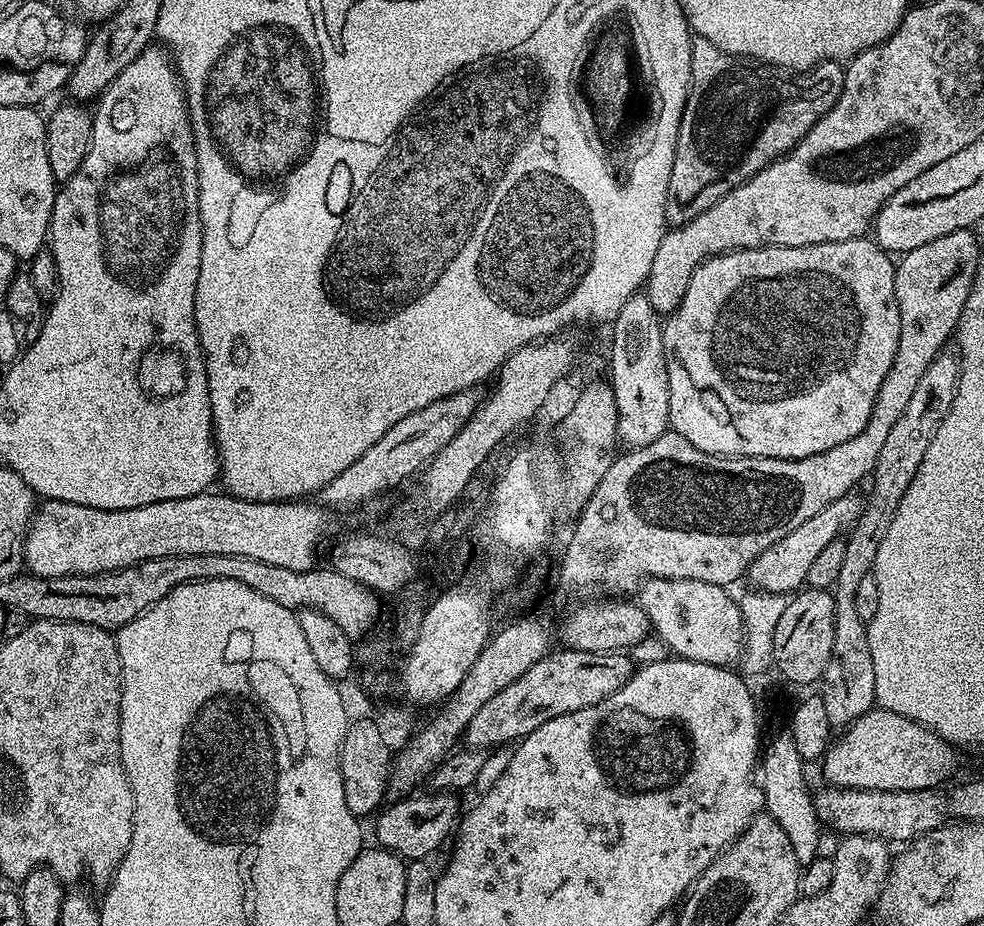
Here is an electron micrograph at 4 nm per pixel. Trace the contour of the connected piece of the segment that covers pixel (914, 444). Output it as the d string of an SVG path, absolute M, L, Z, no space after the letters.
M940 351L934 362L930 362L926 374L922 374L918 386L914 386L914 394L910 394L910 403L906 405L906 410L902 410L902 418L898 418L898 422L894 422L894 427L890 429L890 435L886 437L882 451L878 453L878 462L870 477L872 489L869 490L868 496L866 495L862 514L844 540L846 554L842 554L842 570L838 570L834 585L834 650L830 650L830 662L826 662L822 677L826 714L836 730L847 728L876 704L874 658L870 658L868 625L862 618L858 618L856 595L858 586L862 586L862 582L869 579L873 571L878 558L878 546L882 546L882 538L886 538L886 530L890 530L894 514L898 514L898 506L918 470L922 454L930 444L930 438L936 433L956 397L960 357L955 351L948 351Z

